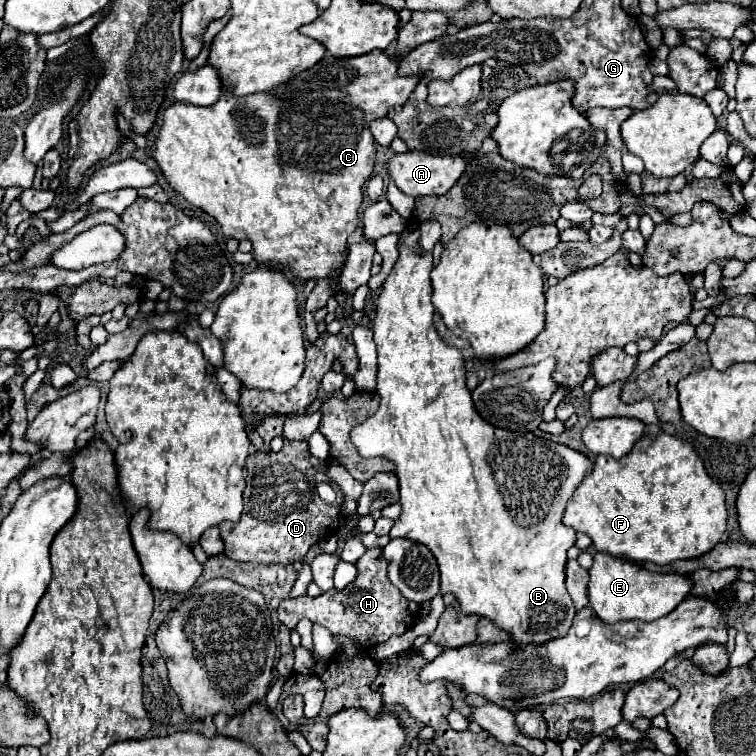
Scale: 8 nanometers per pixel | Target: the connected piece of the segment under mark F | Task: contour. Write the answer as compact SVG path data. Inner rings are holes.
M659 433L643 435L633 445L629 455L621 459L599 455L591 473L587 473L585 481L581 481L575 489L565 509L563 523L579 533L589 535L595 549L601 553L625 557L631 561L667 565L677 559L699 557L713 549L727 529L727 507L723 489L707 475L697 449L677 437Z

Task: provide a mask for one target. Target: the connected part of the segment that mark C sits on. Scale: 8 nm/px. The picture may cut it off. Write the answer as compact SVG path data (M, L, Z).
M371 51L367 55L359 57L349 57L349 59L337 59L333 55L325 55L317 63L317 73L315 67L289 79L287 83L281 83L281 87L273 87L263 93L253 93L249 97L237 97L233 101L233 95L221 95L219 101L211 107L195 107L187 103L173 103L165 109L163 113L163 125L159 129L159 135L151 147L151 155L161 167L167 183L181 193L189 203L195 207L203 209L211 217L217 219L221 225L223 233L227 237L235 239L249 239L253 243L253 255L257 261L277 261L285 265L289 271L293 271L299 279L309 281L309 279L327 279L329 275L337 277L343 261L347 257L347 237L357 229L359 223L359 207L363 203L363 183L371 177L373 165L375 165L375 139L369 131L369 123L379 117L387 117L389 109L395 105L403 105L409 95L413 93L415 85L419 83L419 77L399 77L397 75L397 59L387 55L385 51Z

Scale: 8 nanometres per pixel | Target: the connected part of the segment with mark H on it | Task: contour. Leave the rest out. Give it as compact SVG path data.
M369 549L359 561L359 579L351 583L345 591L327 591L315 599L301 595L301 597L287 597L281 601L277 615L279 621L287 629L295 629L295 625L301 621L301 617L311 619L313 623L319 623L327 627L333 635L345 635L353 639L361 649L375 647L383 641L387 641L391 635L403 635L415 621L419 605L405 599L389 581L387 577L387 563L381 549Z

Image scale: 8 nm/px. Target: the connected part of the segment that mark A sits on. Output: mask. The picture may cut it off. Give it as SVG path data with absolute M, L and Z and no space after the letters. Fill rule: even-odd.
M407 151L401 155L395 155L389 161L389 175L393 177L395 185L411 197L425 197L425 195L445 195L455 183L457 179L463 175L463 171L467 169L469 159L467 157L443 157L443 155L433 155L427 151Z

